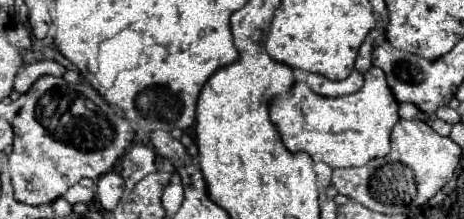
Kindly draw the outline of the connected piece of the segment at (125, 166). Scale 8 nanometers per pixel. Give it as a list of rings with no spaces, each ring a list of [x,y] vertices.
[[[141,143],[131,145],[119,163],[119,175],[125,181],[125,191],[131,191],[139,179],[143,179],[153,171],[155,171],[155,153]]]

